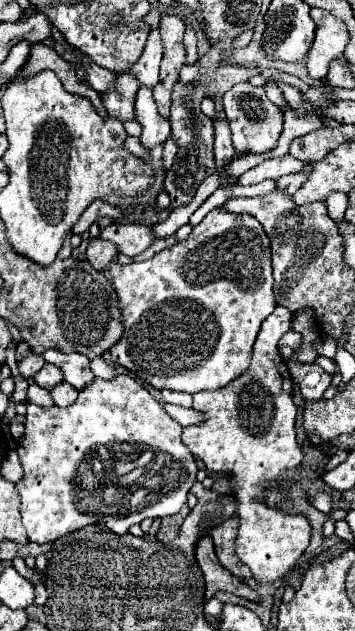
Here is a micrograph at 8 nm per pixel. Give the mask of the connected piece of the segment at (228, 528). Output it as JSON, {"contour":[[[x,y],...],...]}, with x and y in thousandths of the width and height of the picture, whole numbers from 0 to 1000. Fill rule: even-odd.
{"contour":[[[662,815],[623,832],[594,840],[592,849],[600,856],[606,873],[623,895],[634,902],[645,902],[662,914],[673,918],[701,918],[701,899],[685,895],[668,883],[662,883],[662,853],[668,837],[673,834],[673,819]]]}

